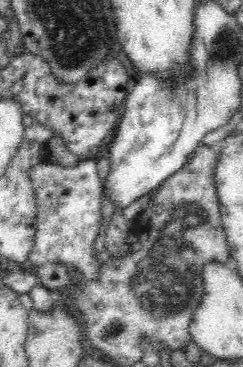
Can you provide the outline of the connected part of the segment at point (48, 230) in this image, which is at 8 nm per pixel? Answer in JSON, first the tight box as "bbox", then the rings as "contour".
{"bbox":[28,158,102,281],"contour":[[[95,158],[87,159],[68,167],[43,160],[31,166],[28,176],[37,203],[33,220],[34,246],[28,255],[33,266],[71,264],[87,281],[96,281],[100,277],[99,262],[93,258],[95,236],[101,226],[102,185],[96,162]]]}

